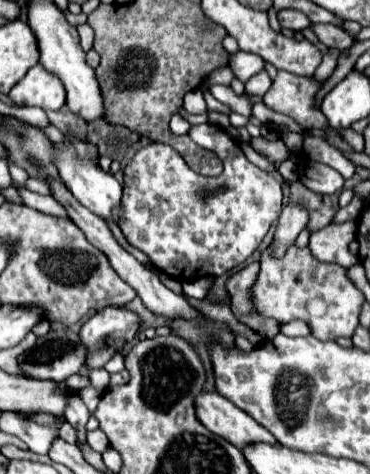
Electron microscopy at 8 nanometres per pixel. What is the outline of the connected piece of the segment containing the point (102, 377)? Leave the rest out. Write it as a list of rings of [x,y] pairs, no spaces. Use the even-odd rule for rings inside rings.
[[[103,368],[91,370],[91,372],[89,372],[89,382],[91,382],[91,386],[95,386],[99,392],[103,392],[103,390],[109,386],[109,374],[107,374],[107,370],[103,370]]]

